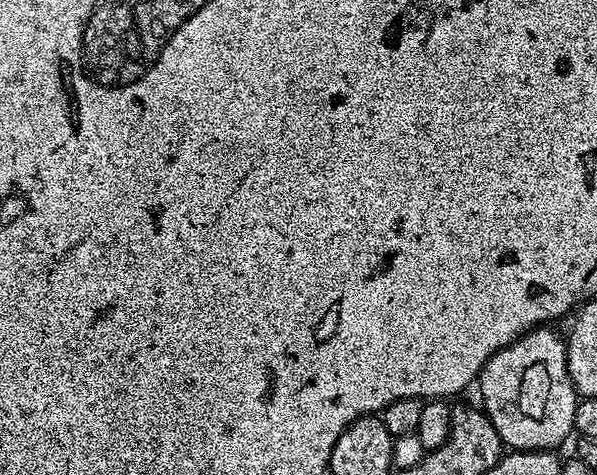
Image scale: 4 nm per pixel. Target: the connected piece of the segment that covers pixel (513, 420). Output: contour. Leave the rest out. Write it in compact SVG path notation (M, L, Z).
M538 328L530 330L521 338L516 338L509 346L503 347L481 369L479 381L483 388L483 409L491 420L495 432L499 432L502 443L510 451L544 450L545 434L554 434L561 438L564 434L574 433L573 421L575 408L579 401L577 389L571 384L571 376L567 372L566 339L561 338L553 328Z

